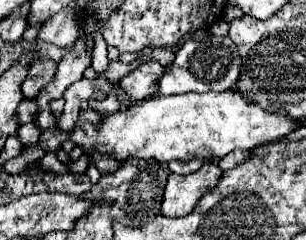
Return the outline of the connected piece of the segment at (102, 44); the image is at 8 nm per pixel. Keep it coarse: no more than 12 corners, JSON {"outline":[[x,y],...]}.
{"outline":[[100,32],[94,33],[90,67],[96,73],[108,69],[108,49]]}

